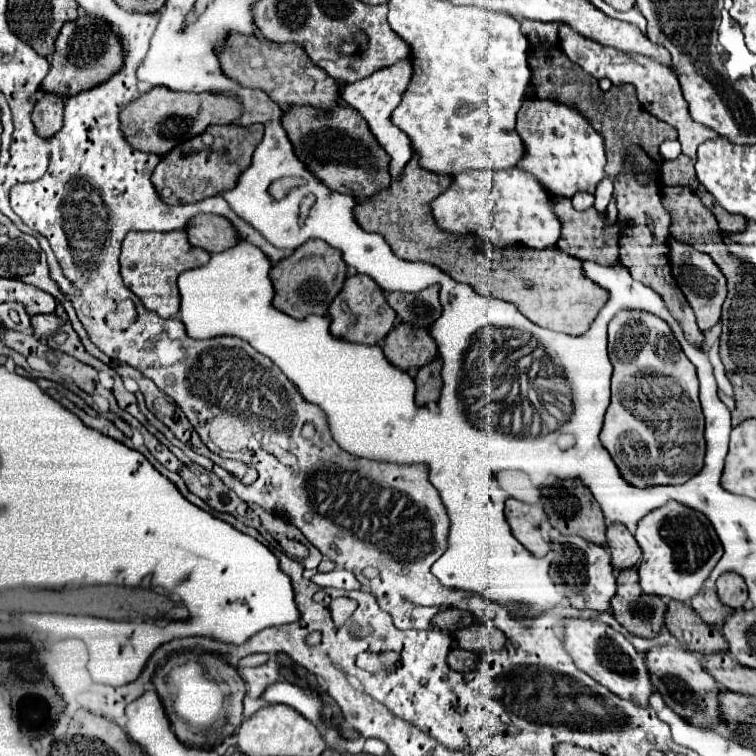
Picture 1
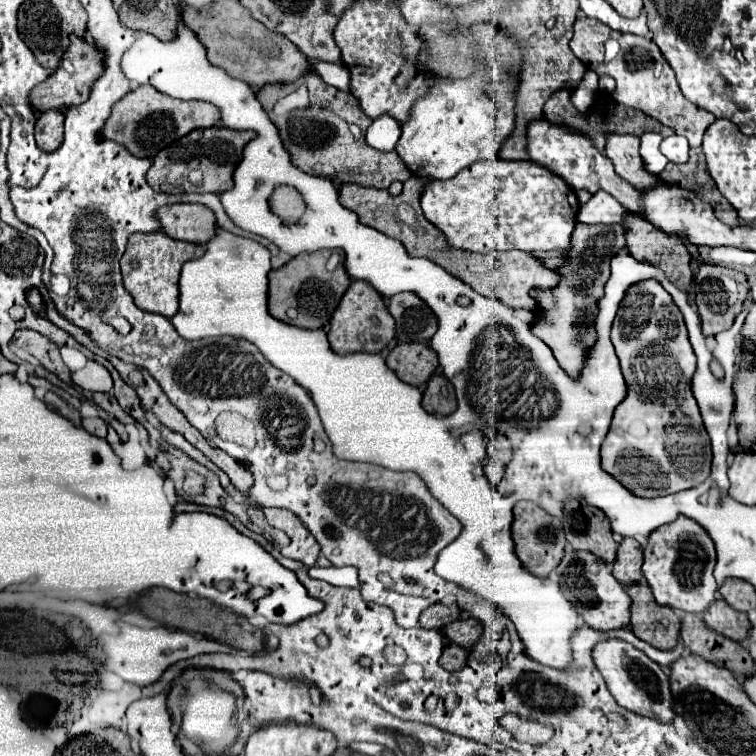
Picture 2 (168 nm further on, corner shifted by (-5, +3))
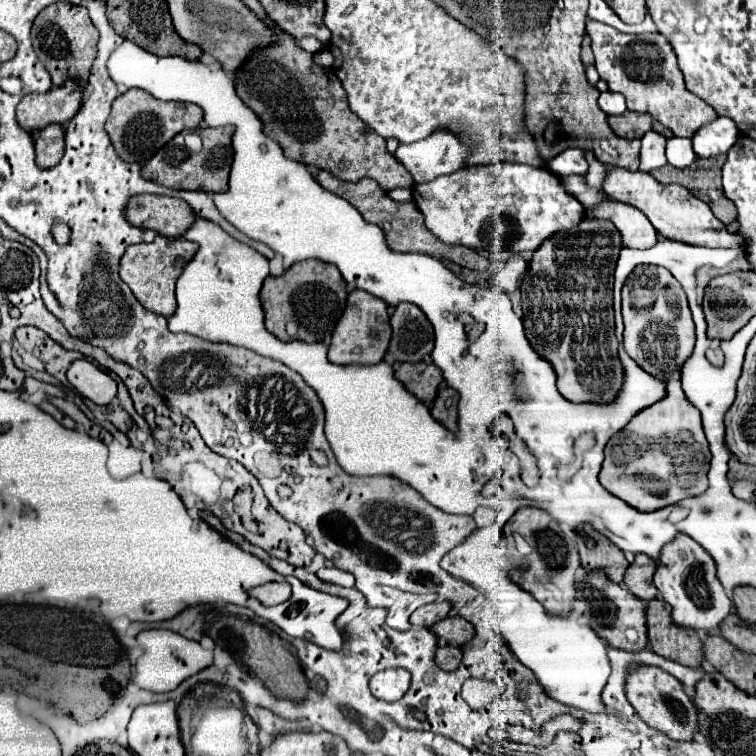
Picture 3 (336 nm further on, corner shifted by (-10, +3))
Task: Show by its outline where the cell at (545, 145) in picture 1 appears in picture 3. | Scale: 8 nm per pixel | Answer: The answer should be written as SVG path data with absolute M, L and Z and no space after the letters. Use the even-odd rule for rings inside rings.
M608 165L608 177L602 189L608 197L638 207L648 217L652 227L668 239L676 239L690 245L702 245L702 247L744 247L742 237L736 233L728 233L726 225L714 217L710 207L704 201L696 199L682 185L674 185L674 183L662 185L648 173L642 171L630 173L628 169Z

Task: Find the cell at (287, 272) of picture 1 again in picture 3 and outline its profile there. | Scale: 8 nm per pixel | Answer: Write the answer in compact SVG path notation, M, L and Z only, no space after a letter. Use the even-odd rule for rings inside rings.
M310 259L310 261L298 261L294 263L284 275L280 277L268 277L262 285L260 291L260 301L262 301L262 309L264 309L264 323L266 329L276 335L280 341L288 343L288 341L304 341L304 343L330 343L332 339L332 331L346 307L346 283L340 275L340 271L334 265L324 265L322 271L316 269L316 265L320 265L320 261Z

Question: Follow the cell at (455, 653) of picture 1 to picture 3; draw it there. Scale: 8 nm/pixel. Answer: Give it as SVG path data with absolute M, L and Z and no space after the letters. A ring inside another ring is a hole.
M444 645L444 647L438 647L436 649L436 665L444 671L454 671L458 665L460 665L460 659L462 659L462 651L460 647L454 647L454 645Z

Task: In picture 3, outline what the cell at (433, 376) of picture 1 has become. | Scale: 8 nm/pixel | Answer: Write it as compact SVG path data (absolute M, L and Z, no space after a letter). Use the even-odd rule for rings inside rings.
M440 387L438 397L434 399L430 413L452 433L458 431L458 393L450 387Z

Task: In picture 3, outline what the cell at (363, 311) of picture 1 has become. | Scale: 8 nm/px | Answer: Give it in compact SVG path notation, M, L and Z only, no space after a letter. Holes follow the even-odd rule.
M360 289L350 291L348 305L334 329L332 343L328 349L330 363L336 365L376 365L384 359L384 353L390 343L390 317L388 317L388 305Z

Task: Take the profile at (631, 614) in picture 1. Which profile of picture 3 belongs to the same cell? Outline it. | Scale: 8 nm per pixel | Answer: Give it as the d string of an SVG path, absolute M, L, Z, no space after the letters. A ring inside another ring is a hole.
M654 599L648 603L648 639L650 649L670 661L682 663L686 667L700 667L704 659L702 639L694 629L684 629L672 623L670 607Z

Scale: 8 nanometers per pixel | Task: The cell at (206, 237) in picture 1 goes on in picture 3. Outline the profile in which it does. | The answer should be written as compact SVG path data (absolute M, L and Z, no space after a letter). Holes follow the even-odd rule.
M136 195L126 205L126 221L152 229L164 237L178 237L194 223L194 211L182 199L162 195Z

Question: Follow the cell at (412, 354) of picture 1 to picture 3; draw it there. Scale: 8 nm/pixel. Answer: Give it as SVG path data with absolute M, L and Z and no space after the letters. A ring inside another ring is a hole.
M402 363L396 369L396 379L418 401L430 405L436 399L438 385L442 383L442 373L432 363L430 365L428 363Z

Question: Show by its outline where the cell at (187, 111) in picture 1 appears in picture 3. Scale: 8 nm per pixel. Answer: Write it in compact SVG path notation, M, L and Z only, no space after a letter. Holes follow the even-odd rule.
M128 89L112 103L110 117L106 121L106 133L122 161L146 163L160 147L164 147L182 129L196 129L202 123L202 109L194 103L158 101L142 89Z

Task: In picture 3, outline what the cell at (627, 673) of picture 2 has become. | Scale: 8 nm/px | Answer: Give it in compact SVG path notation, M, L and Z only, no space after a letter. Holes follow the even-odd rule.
M634 667L628 673L626 681L626 695L636 713L642 721L646 721L650 727L662 731L674 741L692 741L694 733L698 731L698 709L694 707L692 699L684 693L682 683L678 683L676 677L668 675L666 671L658 667Z

